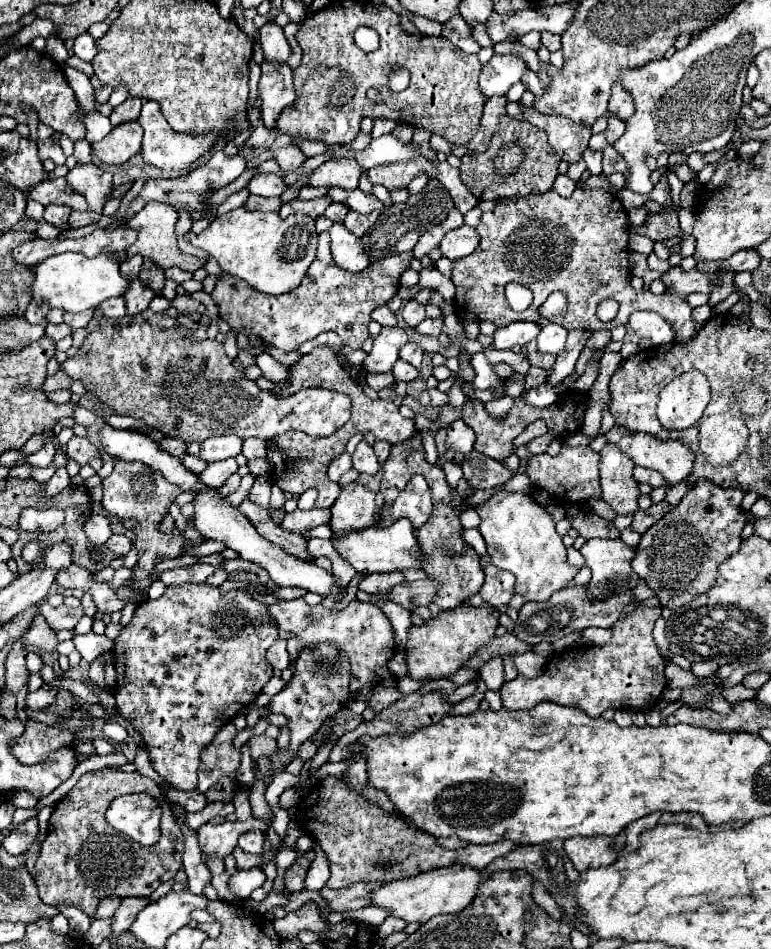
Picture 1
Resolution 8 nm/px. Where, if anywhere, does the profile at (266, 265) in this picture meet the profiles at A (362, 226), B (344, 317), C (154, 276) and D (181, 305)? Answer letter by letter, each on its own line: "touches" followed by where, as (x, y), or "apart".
A: apart
B: touches (268, 292)
C: apart
D: apart

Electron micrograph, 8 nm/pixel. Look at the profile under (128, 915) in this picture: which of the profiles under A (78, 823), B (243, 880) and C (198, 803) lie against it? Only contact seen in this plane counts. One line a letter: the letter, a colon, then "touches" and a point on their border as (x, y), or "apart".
A: touches (135, 897)
B: apart
C: apart

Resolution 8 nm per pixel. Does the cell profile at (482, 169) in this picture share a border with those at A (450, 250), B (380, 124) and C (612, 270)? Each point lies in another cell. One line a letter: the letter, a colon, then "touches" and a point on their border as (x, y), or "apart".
A: apart
B: apart
C: touches (524, 196)

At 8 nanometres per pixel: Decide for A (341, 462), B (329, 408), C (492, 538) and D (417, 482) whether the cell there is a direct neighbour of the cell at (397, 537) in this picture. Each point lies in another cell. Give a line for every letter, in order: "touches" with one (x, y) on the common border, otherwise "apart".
A: apart
B: apart
C: apart
D: touches (395, 521)

